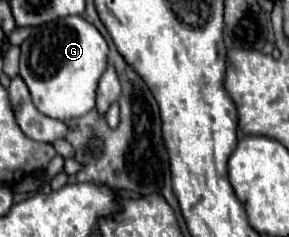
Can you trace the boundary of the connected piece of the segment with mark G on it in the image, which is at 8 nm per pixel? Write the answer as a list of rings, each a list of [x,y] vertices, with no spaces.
[[[63,17],[53,23],[35,27],[31,29],[31,35],[21,43],[19,77],[23,77],[25,85],[29,87],[33,105],[51,119],[69,121],[89,113],[95,107],[95,91],[101,75],[105,73],[105,67],[107,67],[107,41],[83,17]]]

